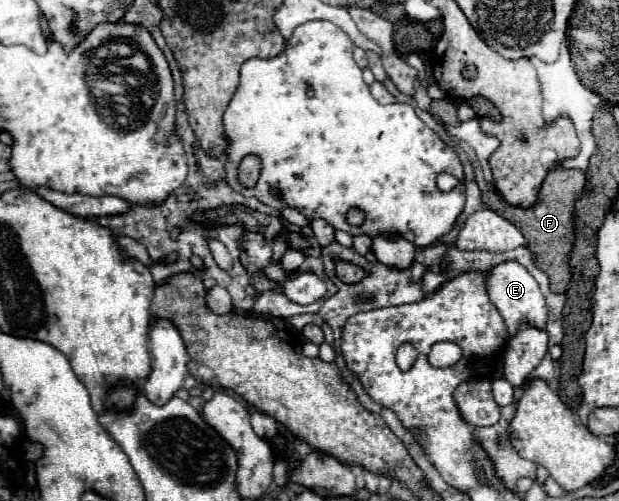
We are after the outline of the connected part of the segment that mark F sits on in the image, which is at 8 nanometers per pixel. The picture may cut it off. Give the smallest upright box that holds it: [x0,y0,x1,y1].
[482,167,586,293]

